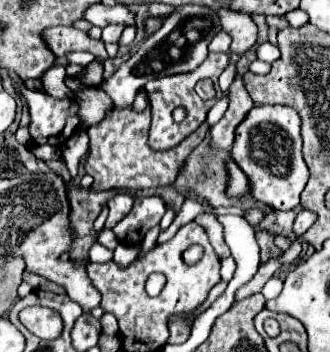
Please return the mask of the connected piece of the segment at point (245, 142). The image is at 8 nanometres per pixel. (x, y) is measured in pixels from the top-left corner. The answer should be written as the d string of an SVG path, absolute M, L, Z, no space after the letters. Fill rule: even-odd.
M283 105L253 107L235 131L231 157L247 173L251 183L251 197L277 211L289 211L297 207L299 195L309 179L309 169L301 155L299 131L299 115L291 107Z

